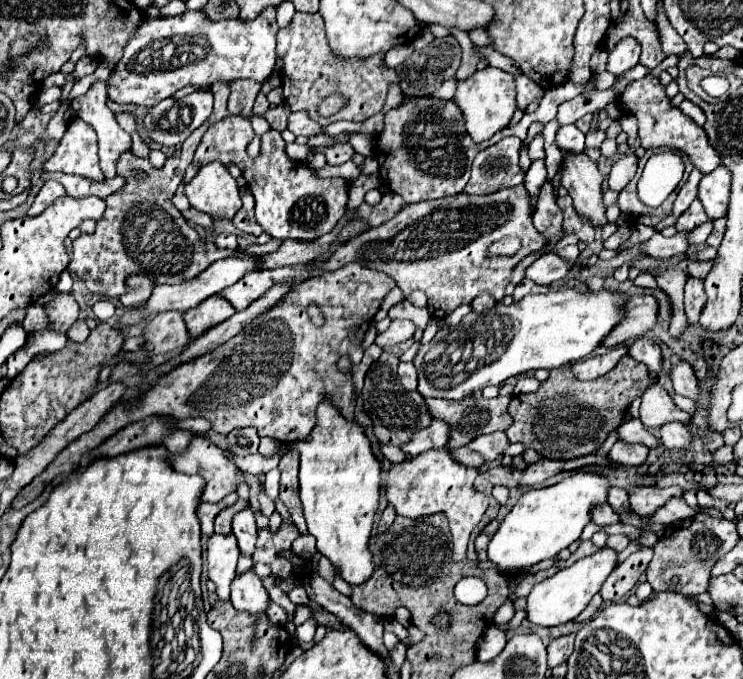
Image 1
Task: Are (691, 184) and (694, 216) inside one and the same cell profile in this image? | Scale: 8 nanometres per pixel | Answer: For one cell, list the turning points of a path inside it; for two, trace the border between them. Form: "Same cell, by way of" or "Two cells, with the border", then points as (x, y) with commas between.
Two cells, with the border (677, 219), (690, 207), (690, 204), (692, 204), (692, 202), (695, 199), (697, 199)

